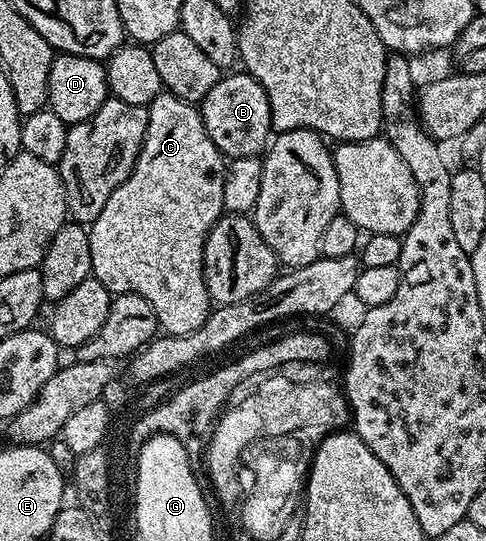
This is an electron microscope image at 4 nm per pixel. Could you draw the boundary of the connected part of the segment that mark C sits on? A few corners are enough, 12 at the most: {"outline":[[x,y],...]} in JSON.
{"outline":[[161,91],[88,228],[92,276],[167,335],[214,307],[226,158]]}

